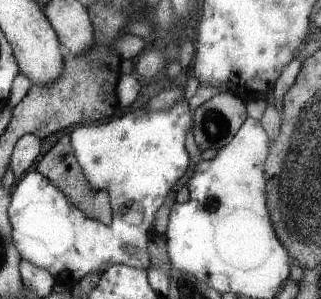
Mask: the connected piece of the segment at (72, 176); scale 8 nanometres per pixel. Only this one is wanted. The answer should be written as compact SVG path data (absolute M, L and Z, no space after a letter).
M63 135L42 157L35 163L35 169L43 177L47 178L51 183L60 189L71 204L77 206L88 218L93 218L99 223L109 225L111 221L112 211L110 210L107 195L101 190L89 189L89 184L81 172L80 165L74 156L74 150L69 144L69 135Z

